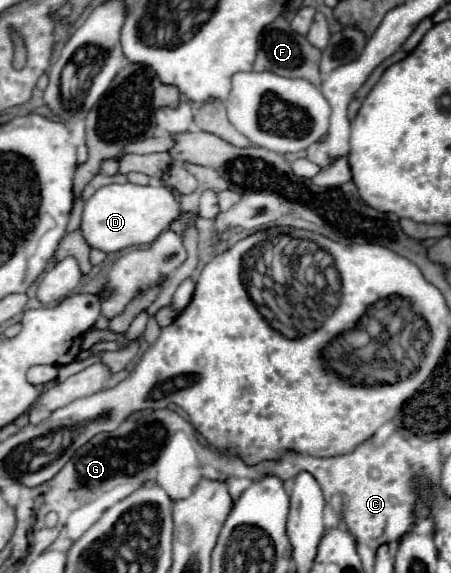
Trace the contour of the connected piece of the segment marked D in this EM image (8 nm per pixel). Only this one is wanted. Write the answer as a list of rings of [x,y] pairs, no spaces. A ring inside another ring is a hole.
[[[135,183],[105,185],[89,201],[85,201],[81,231],[91,247],[113,253],[131,245],[151,245],[165,229],[169,229],[171,223],[179,219],[181,205],[177,195],[161,183],[145,187]]]

